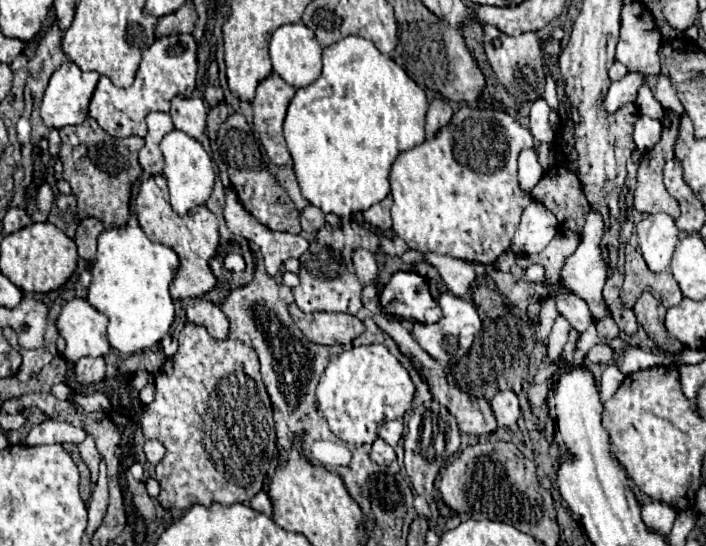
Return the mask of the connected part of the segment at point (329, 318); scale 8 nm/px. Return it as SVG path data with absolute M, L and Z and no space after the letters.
M296 304L288 306L292 320L302 330L302 334L316 344L350 344L364 332L364 324L350 314L330 314L330 312L316 312L306 314Z

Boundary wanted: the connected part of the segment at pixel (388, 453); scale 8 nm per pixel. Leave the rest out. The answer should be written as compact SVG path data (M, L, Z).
M376 440L372 444L372 450L370 450L370 458L376 462L376 464L392 464L396 460L396 452L390 444L384 444L384 440Z

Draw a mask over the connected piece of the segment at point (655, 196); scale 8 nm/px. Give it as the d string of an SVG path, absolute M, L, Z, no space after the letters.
M666 112L662 120L662 140L648 152L644 152L638 168L638 186L634 192L634 208L638 212L666 212L674 220L680 216L678 202L668 194L662 182L662 168L668 158L674 158L674 142L680 118L674 112Z

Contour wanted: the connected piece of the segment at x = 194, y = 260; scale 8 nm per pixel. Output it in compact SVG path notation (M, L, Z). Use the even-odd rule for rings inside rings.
M158 174L158 176L150 176L146 182L140 184L140 190L138 190L138 196L136 196L136 218L138 218L140 228L144 230L144 234L152 242L160 242L160 244L170 246L180 258L178 274L170 284L170 294L172 294L174 300L196 298L196 296L206 294L208 290L214 288L216 278L214 278L208 262L216 254L220 236L218 236L218 220L204 204L194 208L194 212L190 212L190 214L178 216L170 208L166 176Z

